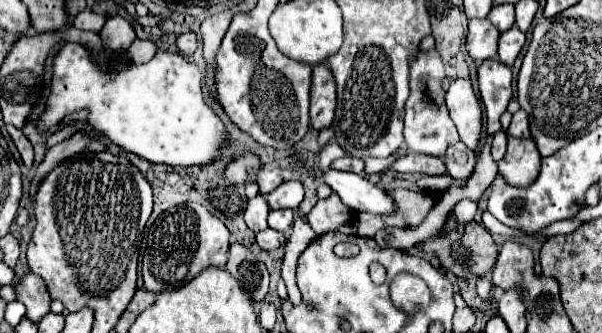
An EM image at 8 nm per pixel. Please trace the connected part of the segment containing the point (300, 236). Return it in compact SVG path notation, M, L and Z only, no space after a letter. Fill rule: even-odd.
M295 217L295 223L293 223L293 229L291 229L291 235L287 239L287 245L285 245L285 257L283 257L283 281L285 281L285 287L287 287L287 293L289 293L289 301L293 305L299 305L301 303L301 291L295 283L295 269L297 269L297 259L299 255L303 253L303 249L315 239L315 231L309 227L307 219L305 217Z

